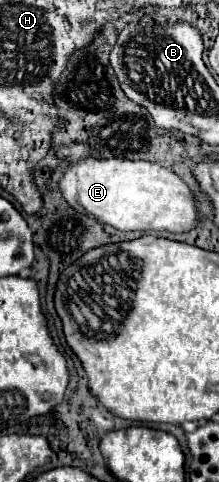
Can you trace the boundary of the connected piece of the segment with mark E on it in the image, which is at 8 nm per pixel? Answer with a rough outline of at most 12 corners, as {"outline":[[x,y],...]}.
{"outline":[[88,156],[58,188],[116,230],[200,222],[182,178],[154,162]]}

